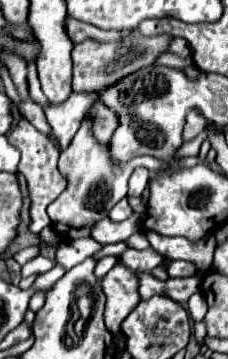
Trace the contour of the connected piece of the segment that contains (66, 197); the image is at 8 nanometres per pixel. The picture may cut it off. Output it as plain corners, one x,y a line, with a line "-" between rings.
89,108
85,112
85,118
81,122
79,132
75,134
69,148
65,148
65,152
61,152
61,156
59,156
59,172
67,180
67,188
53,204
49,204
47,214
51,216
53,230
57,230
59,236
63,236
63,238
89,236
93,224
97,220
105,218
107,212
121,198
125,198
127,180
135,168
143,166
149,172
155,172
161,166
159,160
153,160
151,156
141,156
141,158
133,158
127,162
113,160
109,154
109,146
95,140
93,132
91,132
91,126
93,126
91,120
93,120
93,108

